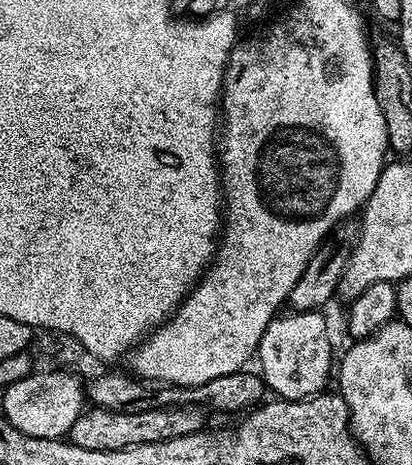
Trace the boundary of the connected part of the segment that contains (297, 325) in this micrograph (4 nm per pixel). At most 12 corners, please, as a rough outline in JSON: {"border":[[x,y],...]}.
{"border":[[319,311],[272,319],[256,362],[283,401],[321,393],[332,342]]}

